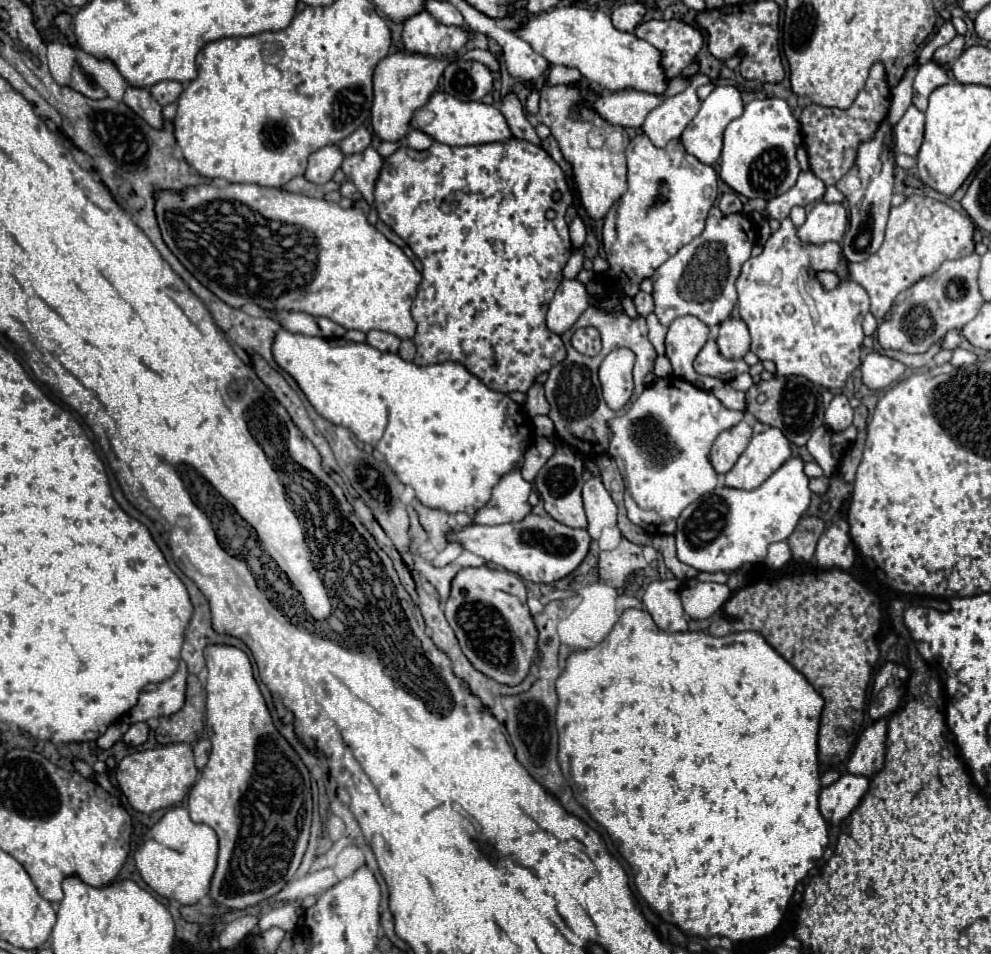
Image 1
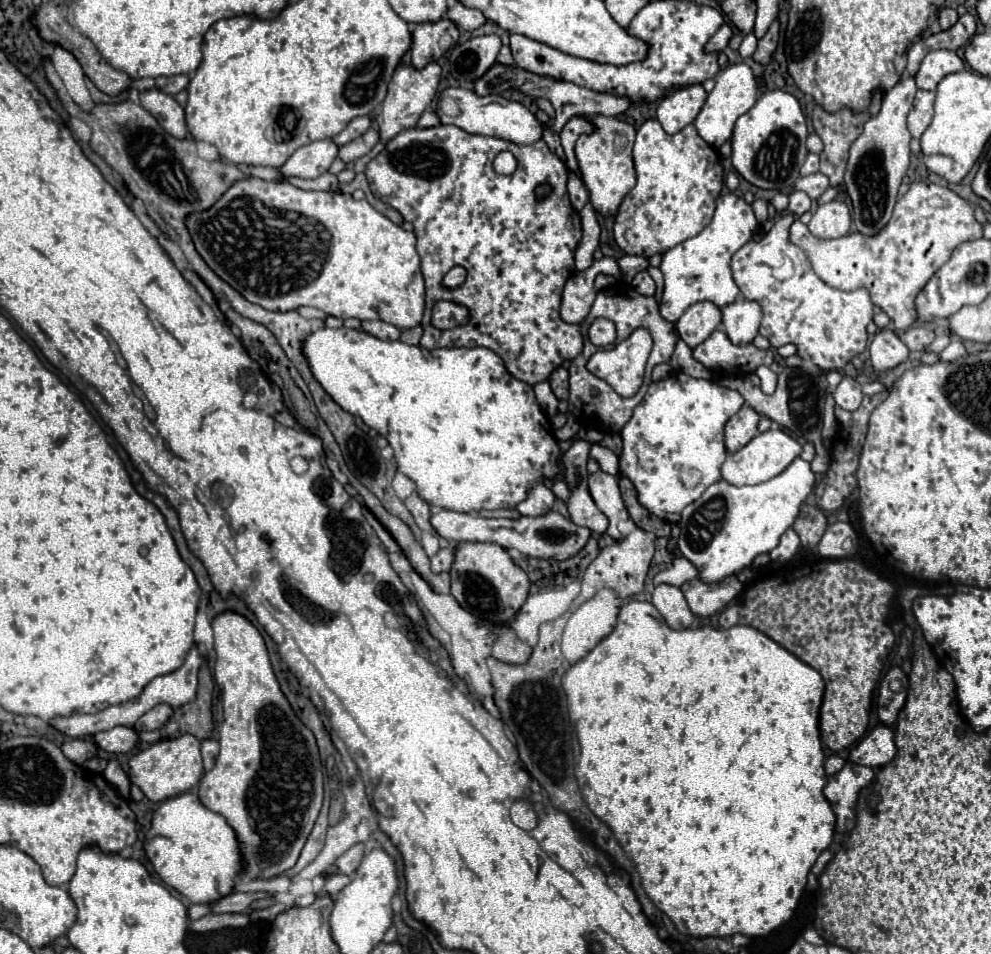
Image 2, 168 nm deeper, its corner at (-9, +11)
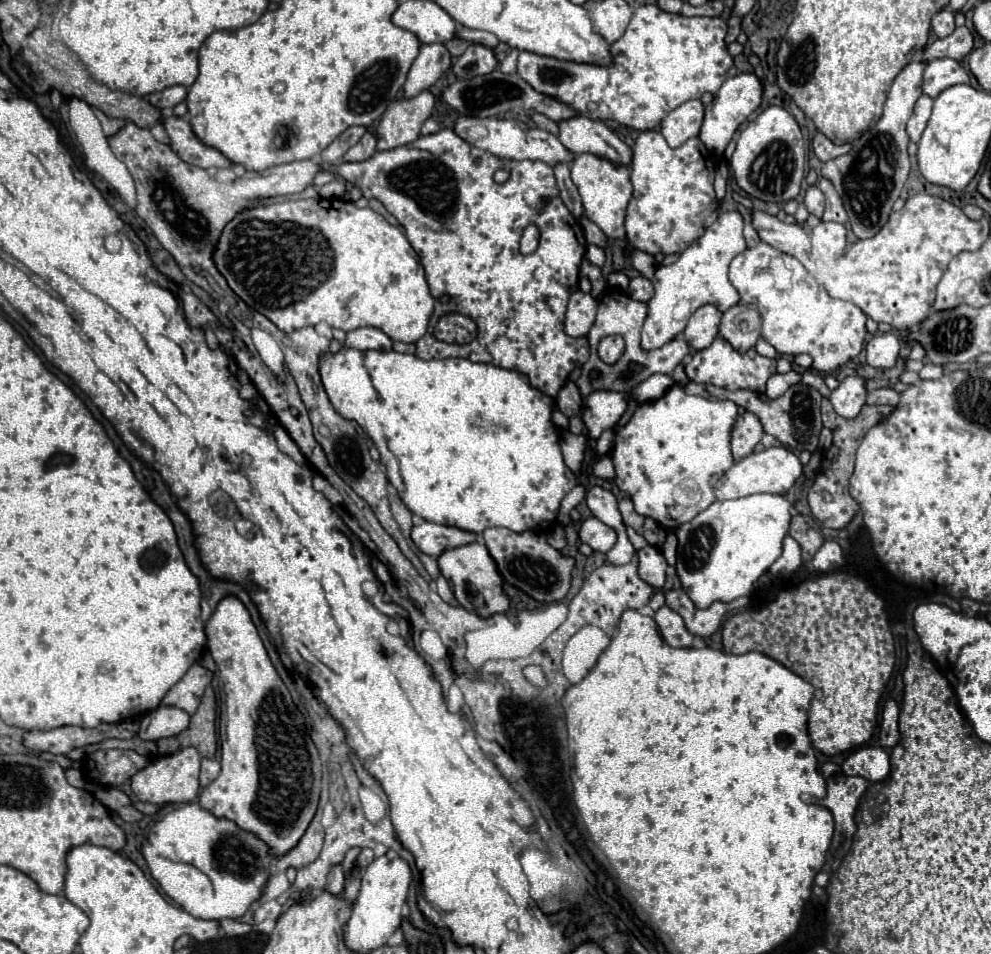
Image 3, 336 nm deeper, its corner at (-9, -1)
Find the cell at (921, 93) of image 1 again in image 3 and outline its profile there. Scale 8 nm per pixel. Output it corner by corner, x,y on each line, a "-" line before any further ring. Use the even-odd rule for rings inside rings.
955,59
931,61
923,73
923,93
933,99
947,87
959,83
969,83
969,75

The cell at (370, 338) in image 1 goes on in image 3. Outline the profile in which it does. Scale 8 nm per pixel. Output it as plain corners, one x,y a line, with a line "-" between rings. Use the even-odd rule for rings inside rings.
359,327
349,331
345,337
345,347
359,349
359,351
369,351
369,349
391,351
391,345
393,345
391,339
375,327

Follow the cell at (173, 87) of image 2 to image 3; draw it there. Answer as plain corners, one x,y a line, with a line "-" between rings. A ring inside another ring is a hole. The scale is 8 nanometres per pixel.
173,85
173,87
167,87
163,91
151,93
149,95
149,103
155,105
157,109
171,109
177,103
185,101
185,97
187,97
187,89
181,87
181,85

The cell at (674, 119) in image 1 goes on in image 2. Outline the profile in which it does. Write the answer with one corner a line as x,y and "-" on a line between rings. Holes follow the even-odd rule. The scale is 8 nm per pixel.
689,85
673,91
659,103
657,121
669,135
673,135
695,121
705,103
705,97
707,93
703,85

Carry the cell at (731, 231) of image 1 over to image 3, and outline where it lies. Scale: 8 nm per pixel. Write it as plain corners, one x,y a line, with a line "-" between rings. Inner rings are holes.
721,211
711,227
693,241
675,263
659,265
653,277
655,295
647,301
647,319
641,329
641,345
643,349
663,347
667,341
675,339
683,333
689,317
703,305
711,303
719,311
727,311
731,305
741,301
737,289
729,283
729,263
735,255
747,249
743,239
743,219
737,211

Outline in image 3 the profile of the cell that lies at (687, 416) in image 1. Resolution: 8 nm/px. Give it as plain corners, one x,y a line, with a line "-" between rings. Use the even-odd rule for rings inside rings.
673,385
659,401
637,405
627,425
617,429
617,439
611,457
606,455
597,461
593,473
598,478
615,480
621,491
629,493
637,513
655,519
661,527
671,527
673,523
675,525
687,523
715,501
713,495
715,481
735,463
729,447
729,435
735,419
737,419
737,405
733,401
709,401
703,397
685,395
683,387

